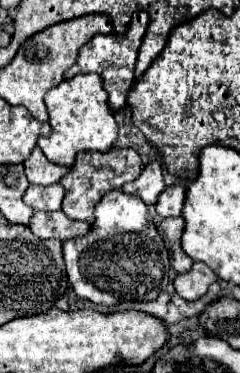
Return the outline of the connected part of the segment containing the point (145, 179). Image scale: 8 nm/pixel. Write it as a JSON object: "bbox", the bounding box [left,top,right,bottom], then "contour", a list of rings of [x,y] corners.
{"bbox":[121,160,165,206],"contour":[[[151,160],[149,164],[143,166],[143,172],[137,180],[125,184],[121,190],[127,194],[135,194],[139,196],[147,206],[153,206],[155,200],[159,198],[159,192],[163,192],[165,182],[163,182],[163,174],[161,174],[161,164]]]}

